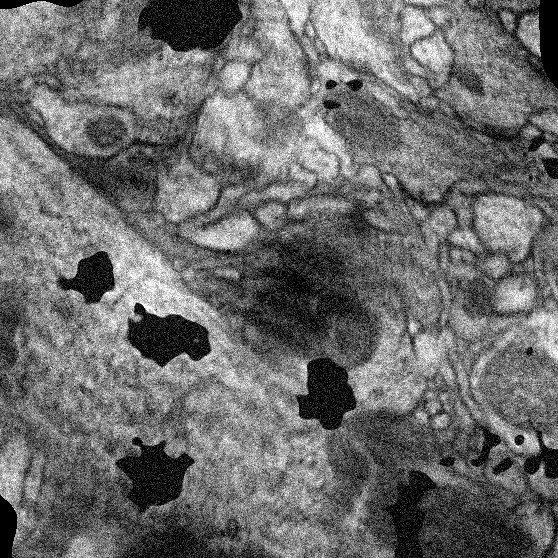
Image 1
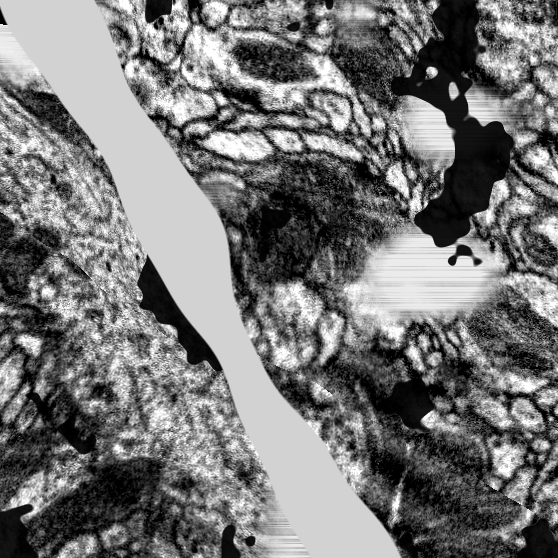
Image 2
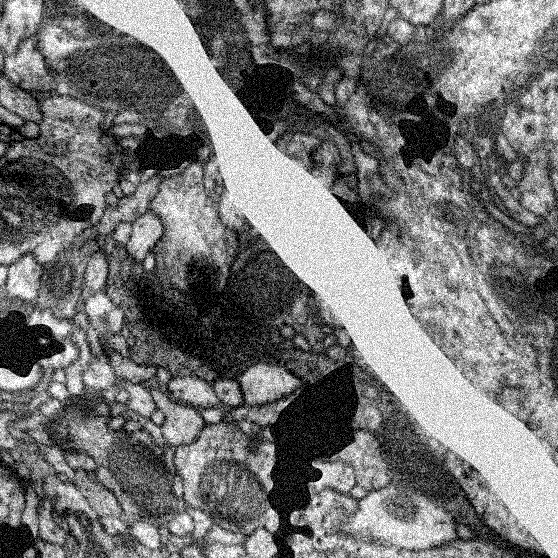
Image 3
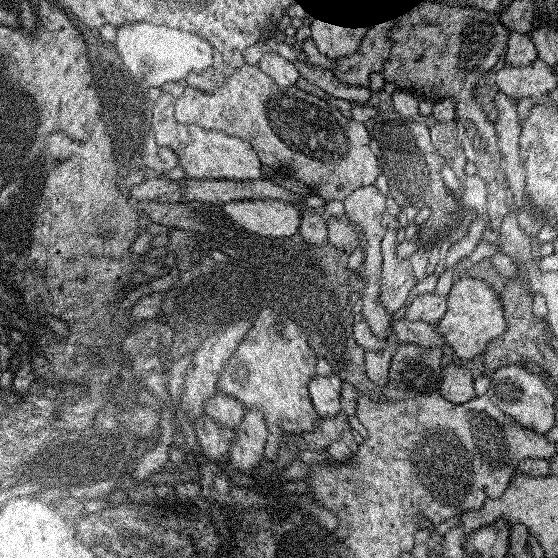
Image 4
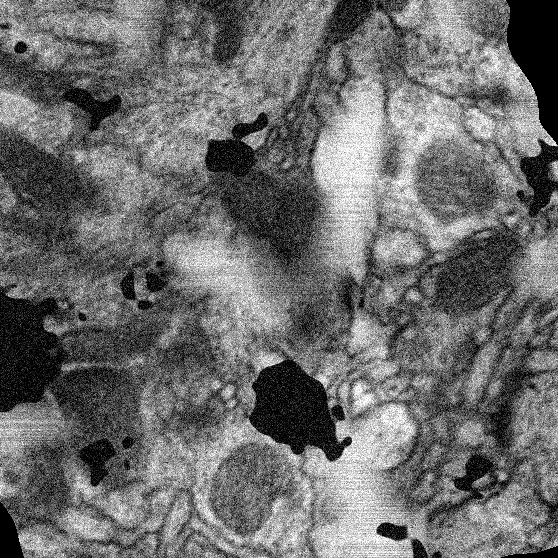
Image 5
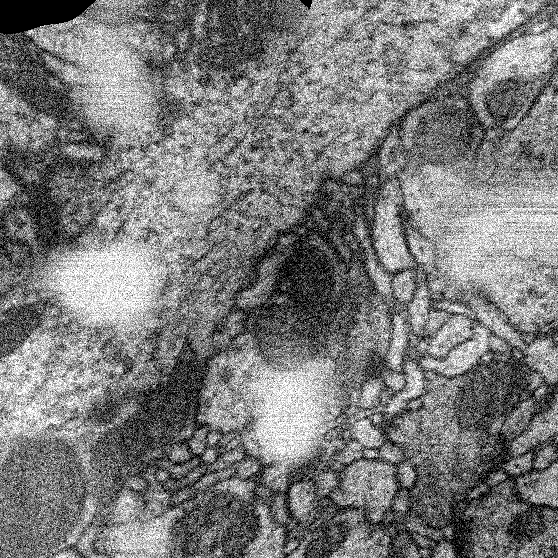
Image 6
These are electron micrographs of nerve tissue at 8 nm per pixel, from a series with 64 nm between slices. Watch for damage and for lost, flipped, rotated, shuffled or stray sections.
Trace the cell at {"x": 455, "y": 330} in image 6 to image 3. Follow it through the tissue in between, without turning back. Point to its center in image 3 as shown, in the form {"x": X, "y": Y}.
{"x": 181, "y": 425}

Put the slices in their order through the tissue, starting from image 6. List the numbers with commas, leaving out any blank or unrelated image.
6, 1, 2, 5, 3, 4

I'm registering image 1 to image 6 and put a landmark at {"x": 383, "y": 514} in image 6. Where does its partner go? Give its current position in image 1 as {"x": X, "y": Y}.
{"x": 528, "y": 206}

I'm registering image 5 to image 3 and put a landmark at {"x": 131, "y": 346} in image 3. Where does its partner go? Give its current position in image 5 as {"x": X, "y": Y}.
{"x": 340, "y": 332}

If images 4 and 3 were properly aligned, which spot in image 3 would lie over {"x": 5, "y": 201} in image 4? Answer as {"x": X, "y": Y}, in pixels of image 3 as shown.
{"x": 545, "y": 321}

